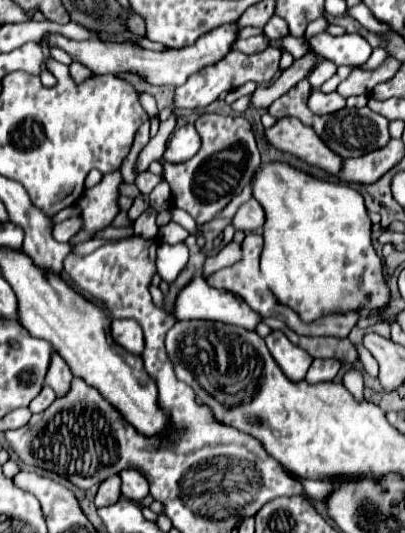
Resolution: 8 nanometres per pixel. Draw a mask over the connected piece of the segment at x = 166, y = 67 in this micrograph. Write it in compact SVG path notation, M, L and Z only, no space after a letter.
M228 23L228 25L222 25L222 27L214 29L212 33L206 33L192 47L168 49L168 51L162 51L162 53L148 51L148 49L138 49L134 45L124 45L124 43L98 43L96 39L72 41L72 39L66 39L64 35L58 35L58 33L48 37L48 45L62 47L64 51L68 51L72 57L78 57L78 61L82 61L86 67L90 67L98 75L100 73L120 75L124 71L134 71L134 73L142 75L146 81L150 81L152 85L174 85L174 87L180 87L180 85L184 85L184 81L190 75L194 75L202 67L220 61L220 57L224 57L224 53L230 51L228 45L232 41L236 41L236 31L238 31L238 27Z

